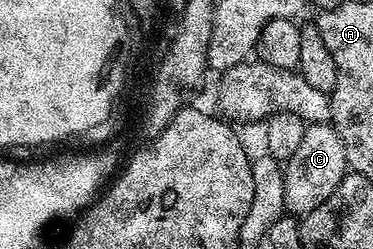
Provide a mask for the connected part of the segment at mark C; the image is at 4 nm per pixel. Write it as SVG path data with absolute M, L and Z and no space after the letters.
M332 123L310 124L306 127L295 154L291 154L291 158L284 161L283 167L285 169L283 182L285 211L301 218L306 212L315 210L315 206L327 202L331 194L335 194L335 186L343 182L349 163L345 157L343 142Z

